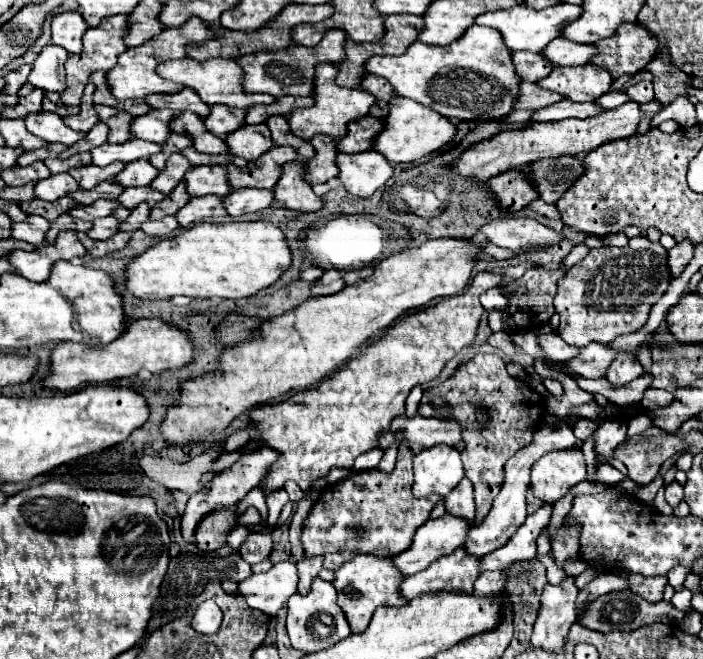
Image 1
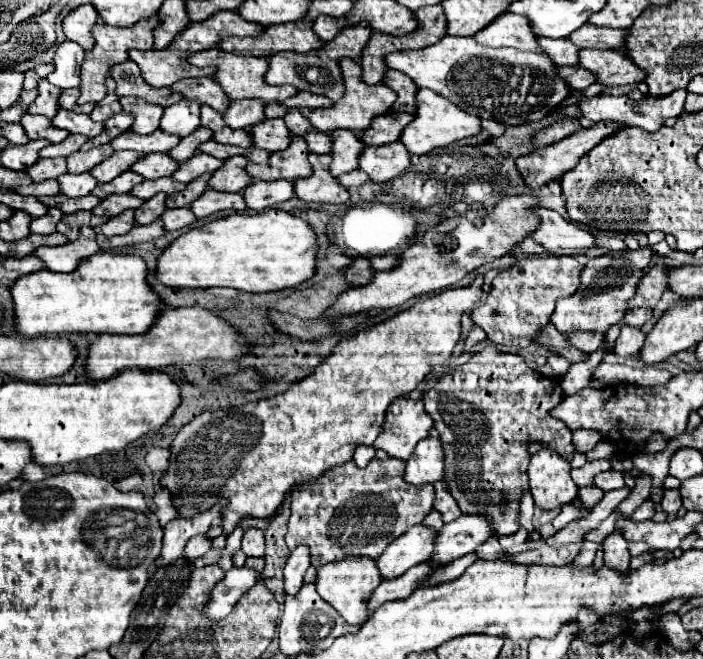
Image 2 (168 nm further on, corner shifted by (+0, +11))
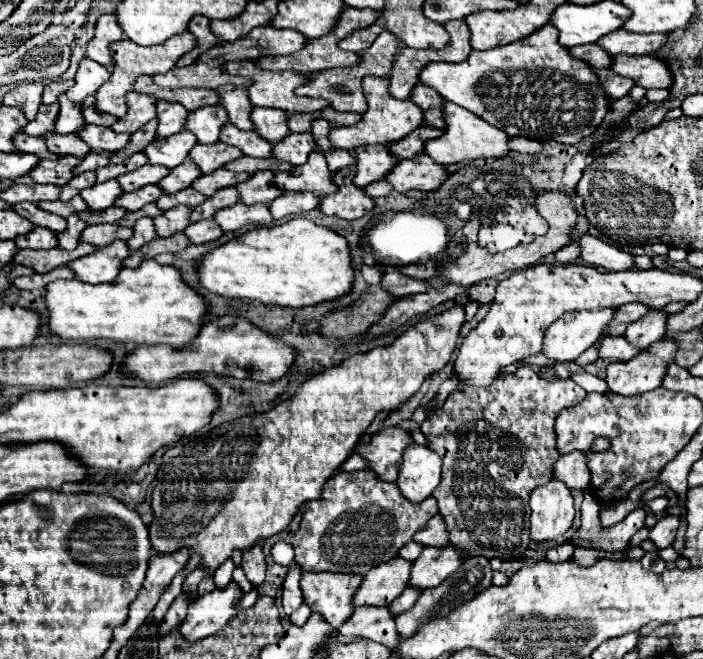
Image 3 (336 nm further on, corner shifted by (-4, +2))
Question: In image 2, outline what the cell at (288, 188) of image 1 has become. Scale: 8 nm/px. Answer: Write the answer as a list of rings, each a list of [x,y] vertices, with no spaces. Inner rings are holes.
[[[310,153],[310,163],[314,169],[312,177],[294,181],[294,189],[298,199],[302,201],[316,201],[316,203],[346,203],[350,199],[350,193],[346,187],[338,183],[336,177],[328,173],[328,165],[332,163],[332,155],[316,155]]]

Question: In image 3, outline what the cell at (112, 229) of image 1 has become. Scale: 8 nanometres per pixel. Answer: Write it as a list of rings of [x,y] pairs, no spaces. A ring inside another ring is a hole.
[[[140,218],[136,224],[134,224],[134,236],[130,240],[126,240],[126,246],[128,250],[138,250],[140,246],[148,244],[150,240],[156,238],[156,230],[154,230],[154,224],[150,218]]]

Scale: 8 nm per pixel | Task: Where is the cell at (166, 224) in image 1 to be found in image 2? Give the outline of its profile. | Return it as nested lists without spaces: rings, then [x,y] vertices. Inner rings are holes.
[[[166,209],[164,215],[160,217],[164,221],[166,231],[176,231],[176,229],[184,229],[192,223],[196,223],[196,215],[190,209]]]

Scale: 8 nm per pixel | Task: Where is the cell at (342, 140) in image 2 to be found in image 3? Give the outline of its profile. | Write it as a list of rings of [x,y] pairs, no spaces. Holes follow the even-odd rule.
[[[366,146],[354,150],[356,158],[356,176],[354,186],[366,186],[376,180],[382,180],[384,174],[396,164],[396,158],[388,152],[388,146]]]

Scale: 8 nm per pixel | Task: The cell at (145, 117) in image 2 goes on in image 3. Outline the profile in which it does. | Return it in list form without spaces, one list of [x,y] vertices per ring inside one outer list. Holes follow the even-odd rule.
[[[156,102],[156,118],[158,118],[158,130],[156,136],[166,138],[172,134],[178,134],[184,130],[184,116],[188,116],[188,110],[176,102]]]

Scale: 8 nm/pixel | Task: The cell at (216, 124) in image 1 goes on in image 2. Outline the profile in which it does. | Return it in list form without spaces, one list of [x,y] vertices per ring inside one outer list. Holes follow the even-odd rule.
[[[252,99],[232,101],[226,115],[224,115],[224,121],[232,129],[250,131],[254,125],[258,125],[260,121],[266,119],[264,105],[266,105],[264,101],[252,101]]]

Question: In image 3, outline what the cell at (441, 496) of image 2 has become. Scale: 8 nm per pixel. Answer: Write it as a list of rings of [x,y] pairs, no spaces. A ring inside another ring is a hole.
[[[436,514],[418,534],[416,534],[416,542],[422,542],[424,546],[446,546],[448,544],[448,528],[444,524],[444,518],[440,518],[442,514]]]

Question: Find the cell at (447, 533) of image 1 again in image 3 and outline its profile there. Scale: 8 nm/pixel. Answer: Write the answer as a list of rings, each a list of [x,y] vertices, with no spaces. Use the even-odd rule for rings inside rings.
[[[396,556],[364,574],[364,582],[356,592],[354,606],[386,606],[396,600],[408,586],[412,562]]]

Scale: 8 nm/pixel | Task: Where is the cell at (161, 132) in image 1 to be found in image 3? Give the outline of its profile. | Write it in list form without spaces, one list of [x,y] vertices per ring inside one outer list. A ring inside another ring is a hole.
[[[202,106],[188,114],[184,128],[192,132],[200,144],[212,144],[218,142],[220,126],[228,122],[228,116],[224,114],[224,108],[220,106]]]

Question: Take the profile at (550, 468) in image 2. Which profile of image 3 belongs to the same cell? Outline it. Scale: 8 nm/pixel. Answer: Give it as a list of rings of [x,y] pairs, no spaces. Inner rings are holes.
[[[556,478],[532,490],[530,508],[530,538],[536,542],[554,540],[572,526],[574,498],[568,486]]]

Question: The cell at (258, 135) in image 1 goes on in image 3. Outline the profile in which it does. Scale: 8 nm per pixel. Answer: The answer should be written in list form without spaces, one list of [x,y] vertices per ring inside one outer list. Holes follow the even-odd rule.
[[[302,132],[302,134],[288,134],[284,140],[276,142],[272,146],[272,156],[276,160],[284,160],[290,164],[304,164],[308,154],[314,150],[312,134]]]

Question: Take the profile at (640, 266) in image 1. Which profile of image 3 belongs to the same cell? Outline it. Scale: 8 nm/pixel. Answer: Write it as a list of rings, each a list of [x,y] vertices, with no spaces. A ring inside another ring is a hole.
[[[616,310],[572,312],[558,318],[544,338],[544,354],[554,362],[574,362],[612,322]]]

